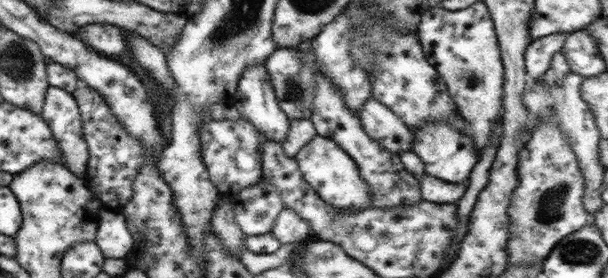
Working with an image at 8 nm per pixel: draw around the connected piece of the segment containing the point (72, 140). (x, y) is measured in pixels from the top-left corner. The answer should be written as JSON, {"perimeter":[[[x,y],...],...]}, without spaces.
{"perimeter":[[[50,86],[41,115],[58,142],[65,167],[75,177],[85,179],[88,146],[83,138],[79,106],[75,98],[62,88]]]}

